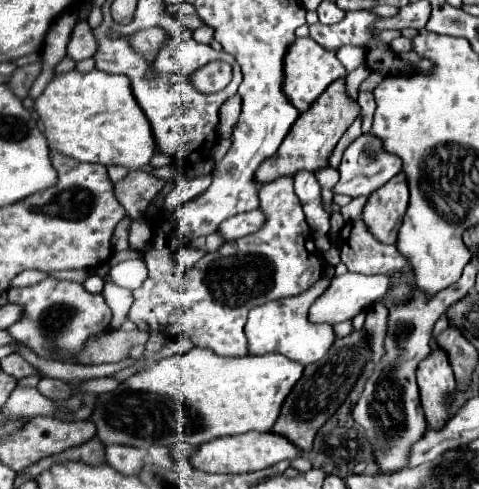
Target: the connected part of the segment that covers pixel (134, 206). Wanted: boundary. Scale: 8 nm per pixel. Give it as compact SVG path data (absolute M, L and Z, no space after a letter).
M128 172L124 180L114 184L114 196L132 220L140 220L146 205L160 192L166 180L158 180L146 172Z

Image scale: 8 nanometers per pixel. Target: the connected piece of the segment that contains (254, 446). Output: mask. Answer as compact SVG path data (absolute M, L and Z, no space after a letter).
M246 432L246 434L238 434L234 438L218 438L214 442L206 442L198 448L198 452L192 456L192 466L204 472L254 472L254 470L264 470L268 466L274 466L280 460L294 460L300 456L300 448L294 446L288 438L284 438L282 434L274 434L274 432Z

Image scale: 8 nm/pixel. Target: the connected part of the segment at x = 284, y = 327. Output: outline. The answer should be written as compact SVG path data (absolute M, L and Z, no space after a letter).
M324 276L322 280L314 282L310 290L304 290L302 294L282 298L280 302L266 302L248 314L246 322L246 336L248 336L248 348L250 354L266 354L266 352L280 352L300 364L312 364L318 362L328 348L334 344L336 334L332 324L312 324L308 320L308 308L310 304L324 294L324 290L330 286L330 278Z

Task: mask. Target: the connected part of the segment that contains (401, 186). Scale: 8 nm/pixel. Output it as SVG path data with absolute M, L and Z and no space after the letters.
M400 172L390 182L386 182L386 186L378 188L372 196L368 196L362 220L380 242L394 244L406 208L408 208L408 182L406 174Z

